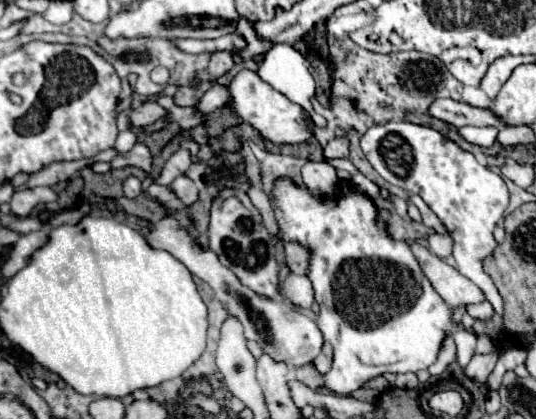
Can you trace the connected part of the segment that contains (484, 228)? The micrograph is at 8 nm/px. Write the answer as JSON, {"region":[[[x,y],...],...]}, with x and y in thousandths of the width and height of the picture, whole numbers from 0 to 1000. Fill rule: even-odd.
{"region":[[[756,286],[692,301],[674,329],[674,353],[692,396],[726,439],[785,468],[793,487],[823,520],[834,554],[849,573],[845,616],[853,625],[853,644],[882,668],[920,726],[920,740],[935,749],[938,716],[916,663],[901,649],[901,621],[927,587],[920,549],[950,487],[950,458],[935,420],[894,391],[879,363],[830,329],[823,315]]]}

